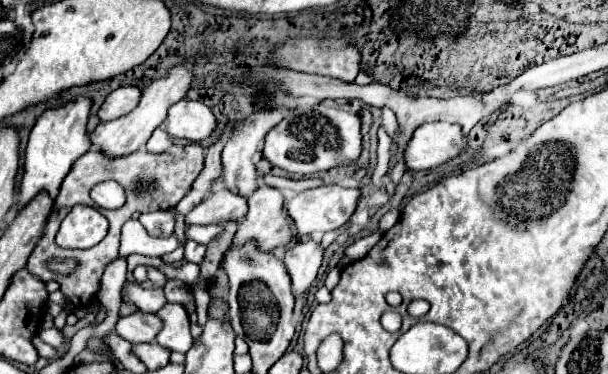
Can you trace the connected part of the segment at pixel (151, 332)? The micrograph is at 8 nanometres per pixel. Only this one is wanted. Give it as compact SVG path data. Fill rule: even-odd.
M135 313L129 317L121 317L115 325L119 337L129 343L151 343L161 331L161 319L155 313Z

